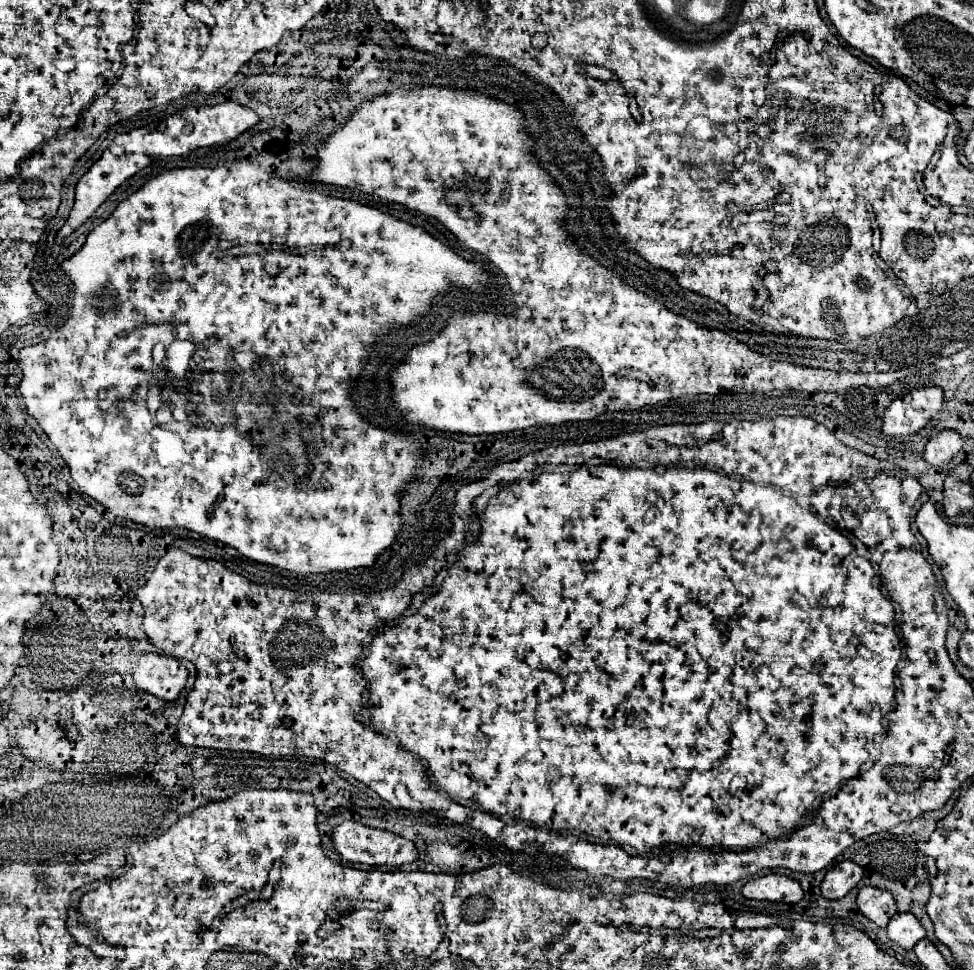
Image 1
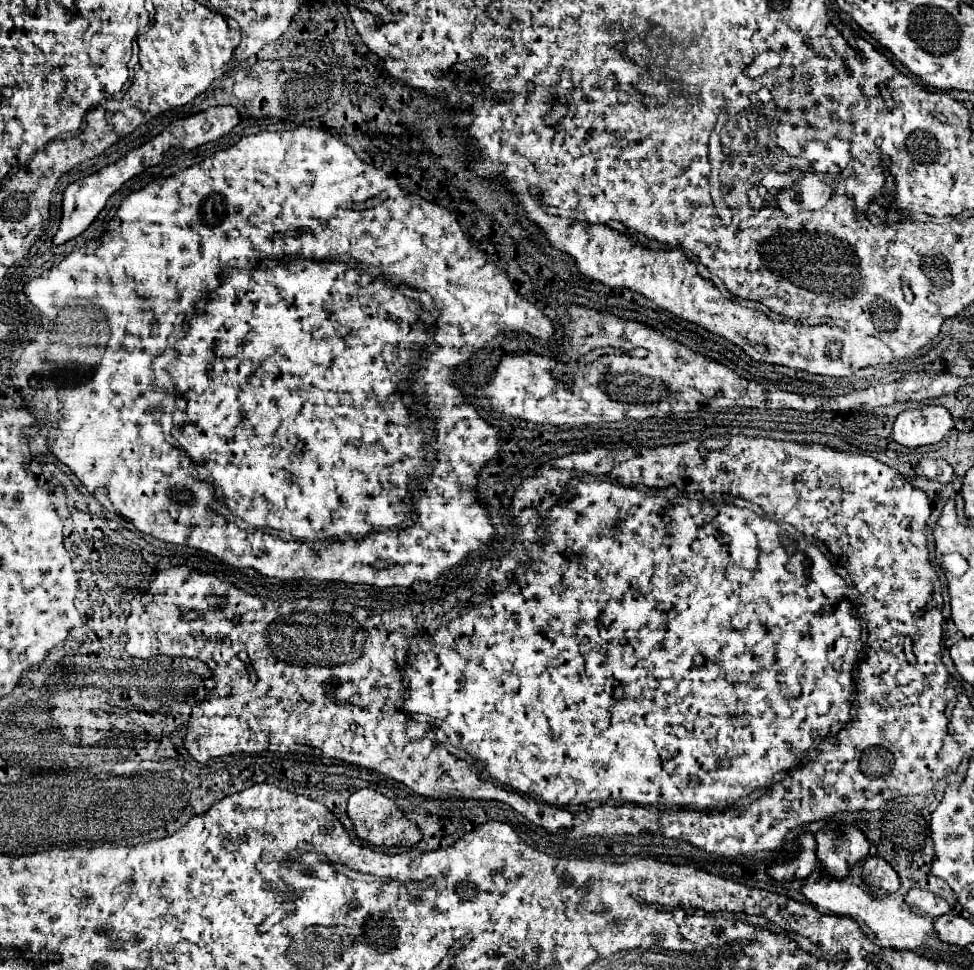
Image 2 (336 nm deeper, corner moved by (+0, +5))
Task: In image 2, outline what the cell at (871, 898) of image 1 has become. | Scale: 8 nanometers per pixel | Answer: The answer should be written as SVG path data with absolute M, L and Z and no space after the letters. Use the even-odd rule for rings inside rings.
M868 857L864 861L864 879L872 889L882 889L886 893L894 893L900 889L898 873L882 857Z

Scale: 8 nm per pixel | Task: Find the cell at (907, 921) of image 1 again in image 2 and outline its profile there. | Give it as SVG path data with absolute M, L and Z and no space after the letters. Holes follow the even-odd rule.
M910 889L906 893L906 903L932 917L938 917L938 915L944 915L950 911L950 905L942 897L936 897L934 893L922 891L922 889Z

